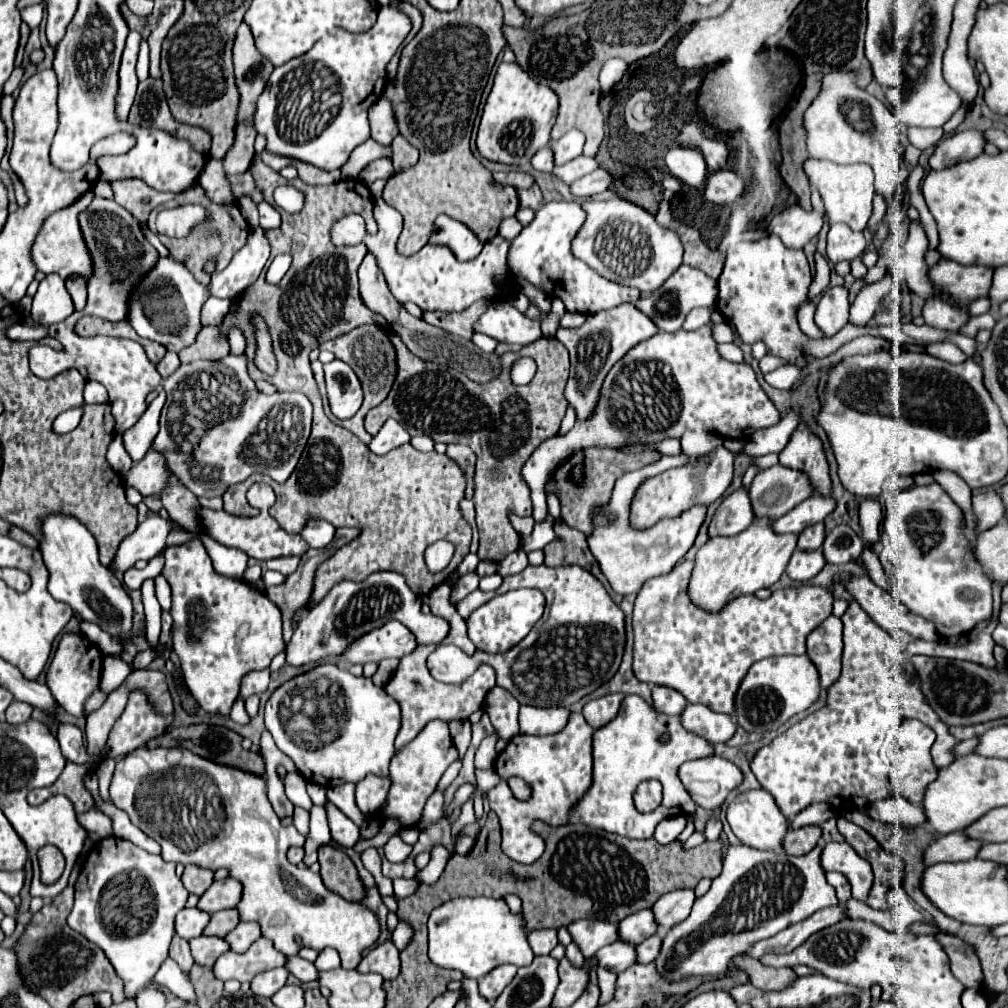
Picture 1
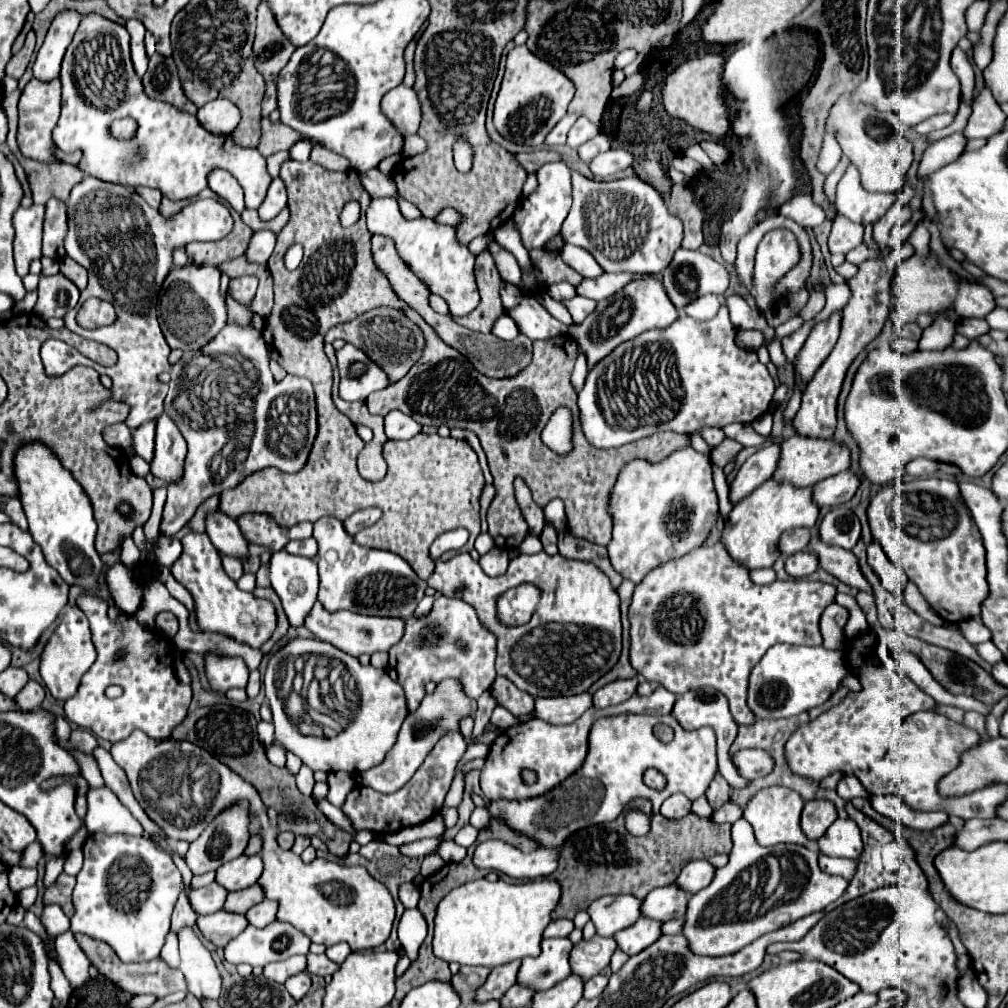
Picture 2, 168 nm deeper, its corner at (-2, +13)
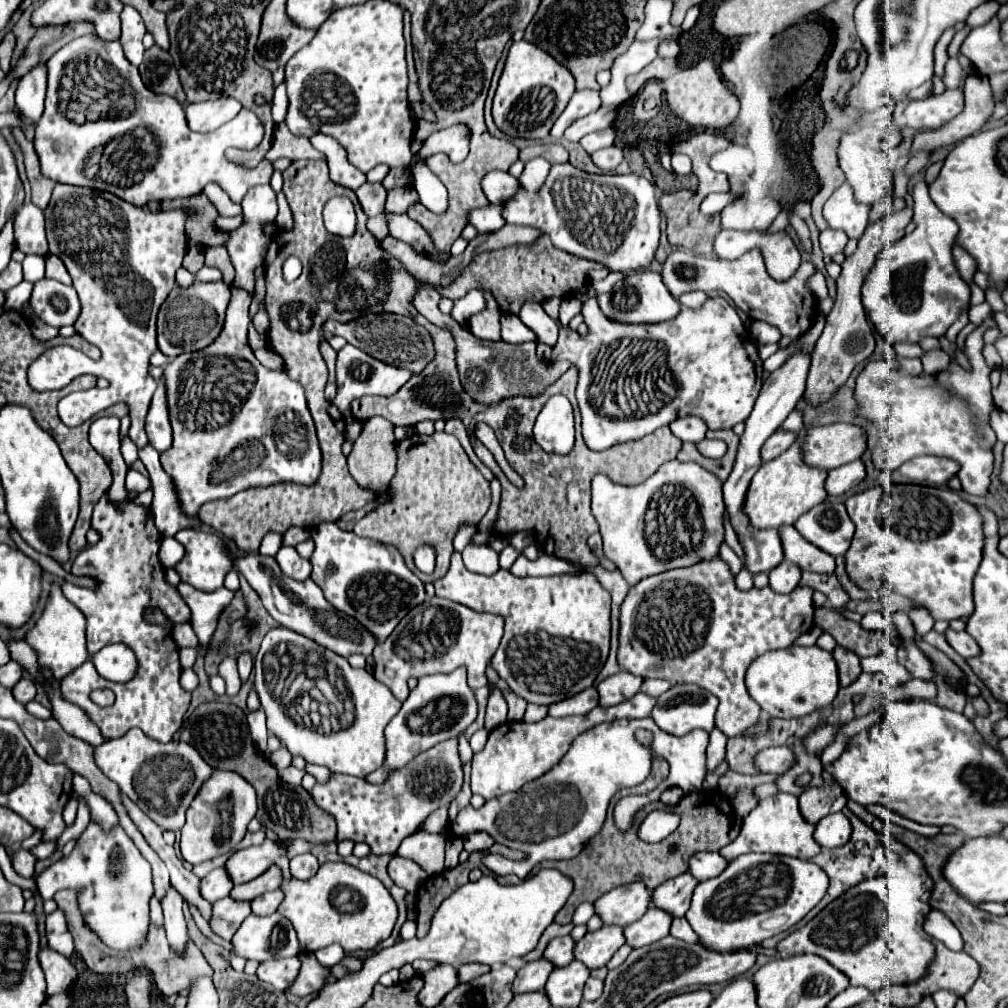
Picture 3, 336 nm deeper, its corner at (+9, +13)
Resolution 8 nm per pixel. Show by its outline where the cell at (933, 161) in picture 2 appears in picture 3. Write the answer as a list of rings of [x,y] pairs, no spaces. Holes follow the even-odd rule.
[[[923,181],[917,183],[911,193],[915,199],[913,223],[917,229],[879,253],[861,289],[867,315],[889,345],[919,345],[923,337],[943,337],[945,331],[957,321],[961,307],[969,305],[971,297],[969,285],[959,277],[951,255],[959,231],[957,223],[937,209]]]

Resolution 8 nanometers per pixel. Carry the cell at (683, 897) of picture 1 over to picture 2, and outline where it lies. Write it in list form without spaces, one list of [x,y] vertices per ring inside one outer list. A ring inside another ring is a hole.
[[[704,859],[692,861],[682,869],[682,873],[678,875],[674,885],[680,887],[682,891],[696,893],[696,891],[708,887],[708,883],[712,881],[712,875],[714,875],[714,867],[708,861],[704,861]]]

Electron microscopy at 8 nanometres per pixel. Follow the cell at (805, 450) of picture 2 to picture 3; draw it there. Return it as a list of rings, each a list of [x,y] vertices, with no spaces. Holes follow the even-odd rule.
[[[829,423],[823,427],[811,427],[801,431],[803,439],[805,439],[805,461],[813,467],[821,467],[821,469],[835,469],[841,467],[849,461],[859,459],[865,449],[867,449],[867,433],[861,425],[855,423]]]

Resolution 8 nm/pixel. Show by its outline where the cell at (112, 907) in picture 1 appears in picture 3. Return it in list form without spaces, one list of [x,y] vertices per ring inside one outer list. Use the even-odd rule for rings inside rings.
[[[91,821],[77,839],[75,849],[67,857],[49,865],[35,881],[43,899],[51,899],[61,889],[77,891],[85,923],[111,949],[129,951],[145,943],[149,927],[149,899],[153,895],[151,867],[123,827],[115,825],[105,831],[99,823]]]

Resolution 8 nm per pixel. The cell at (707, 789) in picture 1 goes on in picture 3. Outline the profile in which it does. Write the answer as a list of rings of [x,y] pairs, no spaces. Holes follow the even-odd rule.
[[[769,747],[759,751],[755,765],[761,773],[785,773],[795,765],[795,755],[789,747]]]

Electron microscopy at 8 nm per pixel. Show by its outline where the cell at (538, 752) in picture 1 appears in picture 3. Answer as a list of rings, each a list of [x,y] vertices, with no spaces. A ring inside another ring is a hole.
[[[639,693],[633,699],[619,703],[615,707],[595,707],[587,715],[579,717],[545,717],[543,721],[537,723],[525,723],[525,721],[505,721],[503,725],[495,727],[487,739],[487,745],[483,751],[473,755],[473,771],[471,771],[471,791],[483,795],[485,799],[501,797],[503,793],[519,791],[525,783],[531,779],[541,777],[541,773],[547,773],[551,767],[555,767],[561,757],[567,753],[571,747],[571,741],[585,733],[587,729],[599,725],[599,723],[609,723],[615,719],[641,719],[649,717],[653,709],[655,699]]]

